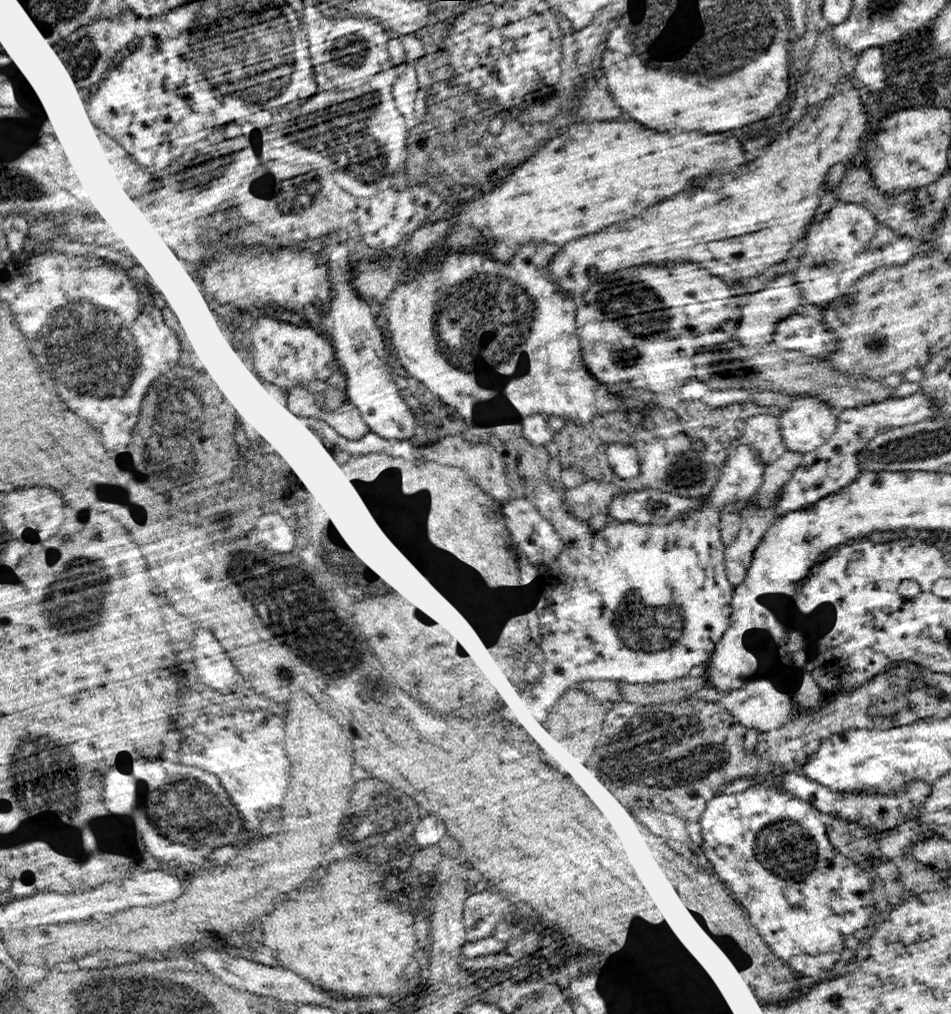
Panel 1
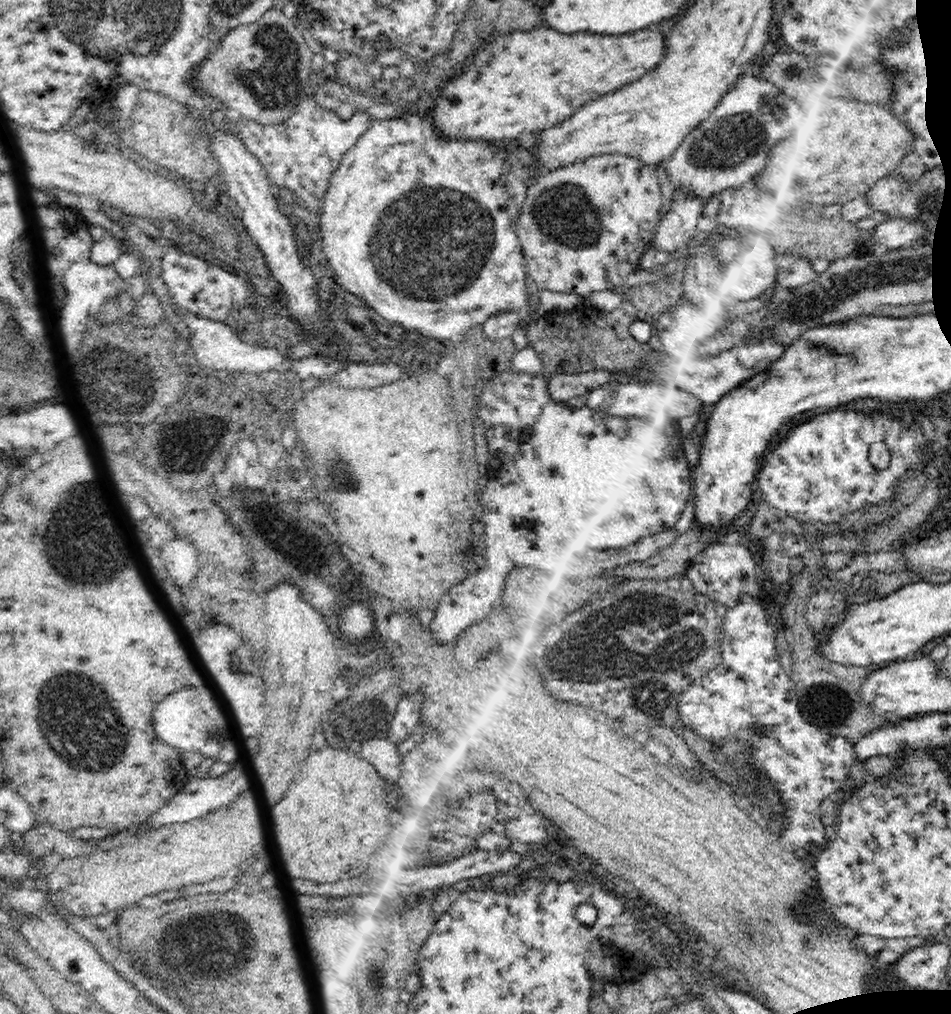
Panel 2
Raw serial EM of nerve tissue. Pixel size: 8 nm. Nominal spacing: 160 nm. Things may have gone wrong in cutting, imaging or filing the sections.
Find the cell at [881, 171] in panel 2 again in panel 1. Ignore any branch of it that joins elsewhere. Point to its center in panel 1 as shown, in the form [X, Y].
[901, 319]

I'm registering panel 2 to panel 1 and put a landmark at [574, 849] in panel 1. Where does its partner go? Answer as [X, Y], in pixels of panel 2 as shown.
[555, 738]

